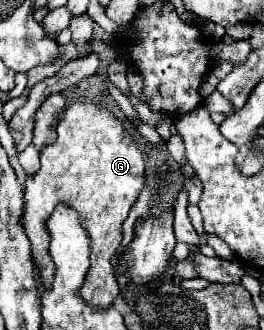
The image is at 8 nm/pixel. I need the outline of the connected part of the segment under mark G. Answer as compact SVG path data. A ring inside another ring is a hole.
M73 102L63 110L63 120L57 126L57 138L53 144L43 148L41 152L41 168L37 174L27 176L25 180L25 214L21 224L25 226L25 234L29 236L31 250L33 250L33 262L37 262L37 274L45 286L53 282L53 260L49 258L49 230L45 230L45 222L49 220L49 214L55 210L57 204L69 204L79 214L81 226L85 228L89 240L91 240L91 266L85 276L85 282L81 286L81 298L97 308L109 308L117 294L119 286L115 280L115 270L111 264L111 258L115 256L121 240L123 240L123 222L129 216L131 206L141 194L141 188L145 186L145 164L143 156L131 138L131 134L121 126L121 122L107 110L97 104L83 104L83 102Z

